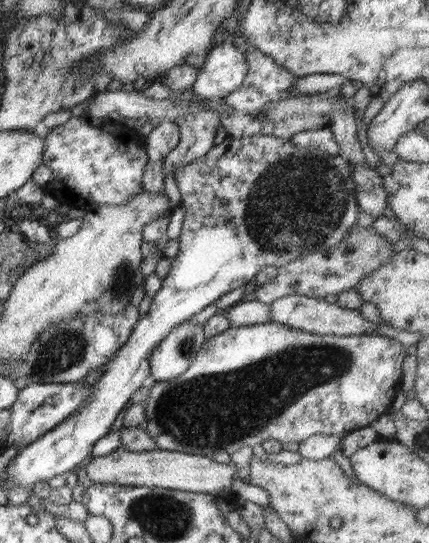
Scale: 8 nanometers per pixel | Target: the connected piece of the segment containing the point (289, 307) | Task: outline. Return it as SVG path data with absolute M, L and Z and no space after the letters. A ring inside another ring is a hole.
M294 294L281 297L273 301L269 307L271 308L271 322L317 335L345 337L350 334L373 334L373 330L376 330L377 326L386 325L382 322L372 323L372 321L364 319L360 310L346 309L337 302L329 303L324 299L316 299L305 295Z

